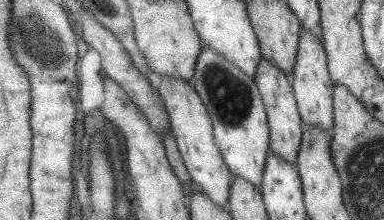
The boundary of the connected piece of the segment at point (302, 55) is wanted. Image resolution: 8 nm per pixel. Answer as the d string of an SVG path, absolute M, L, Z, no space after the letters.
M301 28L296 49L296 57L289 77L298 113L306 127L316 126L331 133L333 128L332 90L334 83L329 78L323 44L315 35Z

